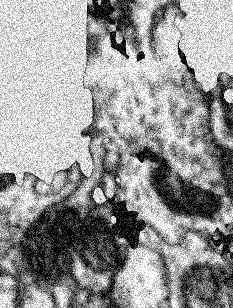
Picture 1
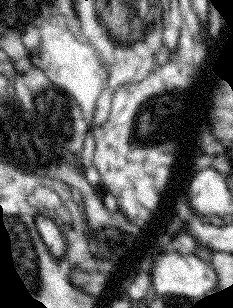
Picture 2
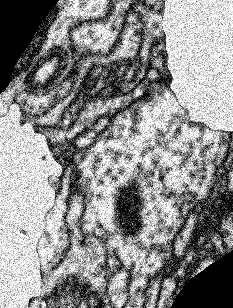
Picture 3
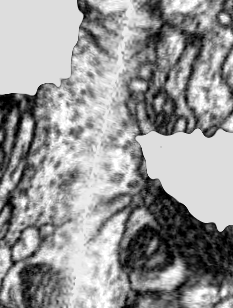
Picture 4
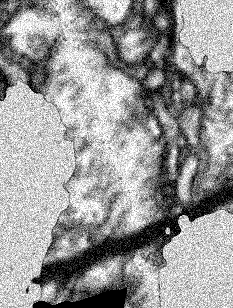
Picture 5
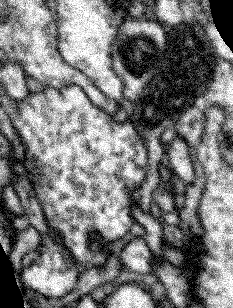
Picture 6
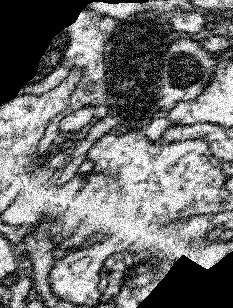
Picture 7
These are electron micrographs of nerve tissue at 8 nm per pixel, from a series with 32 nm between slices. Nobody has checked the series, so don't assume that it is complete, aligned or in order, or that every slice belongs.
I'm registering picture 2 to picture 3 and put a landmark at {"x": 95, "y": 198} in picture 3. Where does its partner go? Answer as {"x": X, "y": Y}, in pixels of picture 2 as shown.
{"x": 116, "y": 123}

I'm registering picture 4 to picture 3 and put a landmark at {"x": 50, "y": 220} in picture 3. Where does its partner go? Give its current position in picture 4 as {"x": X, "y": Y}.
{"x": 106, "y": 252}

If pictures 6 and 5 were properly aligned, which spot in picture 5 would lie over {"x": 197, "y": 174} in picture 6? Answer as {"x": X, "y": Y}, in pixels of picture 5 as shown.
{"x": 198, "y": 167}

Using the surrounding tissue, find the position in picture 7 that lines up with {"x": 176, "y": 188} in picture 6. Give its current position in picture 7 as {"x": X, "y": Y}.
{"x": 58, "y": 143}

